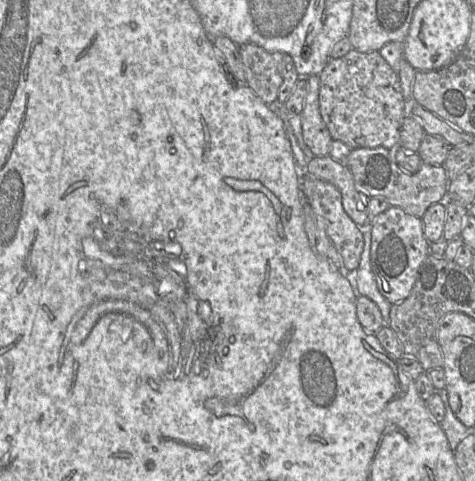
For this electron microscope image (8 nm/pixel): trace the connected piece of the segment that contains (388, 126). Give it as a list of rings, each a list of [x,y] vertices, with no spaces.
[[[354,48],[346,55],[330,59],[319,74],[319,109],[333,140],[339,140],[352,149],[399,146],[400,130],[407,115],[398,74],[391,68],[379,51],[360,52]]]

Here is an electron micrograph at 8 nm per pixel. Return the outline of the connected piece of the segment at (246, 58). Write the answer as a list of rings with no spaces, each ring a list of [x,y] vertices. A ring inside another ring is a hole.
[[[251,43],[240,45],[239,53],[245,70],[245,84],[265,104],[278,104],[284,53],[269,52]]]

